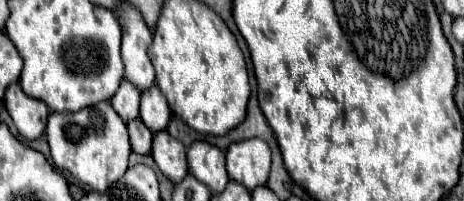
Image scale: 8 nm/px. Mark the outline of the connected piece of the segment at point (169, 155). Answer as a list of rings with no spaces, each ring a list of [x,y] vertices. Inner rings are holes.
[[[159,131],[153,135],[153,147],[151,155],[157,163],[157,167],[173,181],[179,183],[183,175],[187,175],[187,155],[185,145],[171,137],[167,131]]]

